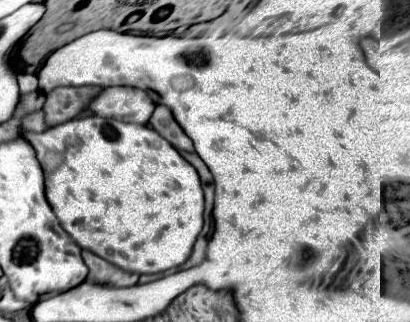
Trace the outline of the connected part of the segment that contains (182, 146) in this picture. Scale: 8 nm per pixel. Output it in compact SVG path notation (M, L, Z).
M157 106L151 120L149 120L151 128L157 130L165 140L169 140L177 150L185 150L191 152L193 150L193 142L187 138L187 134L181 130L181 126L175 122L173 114L169 112L167 106Z

